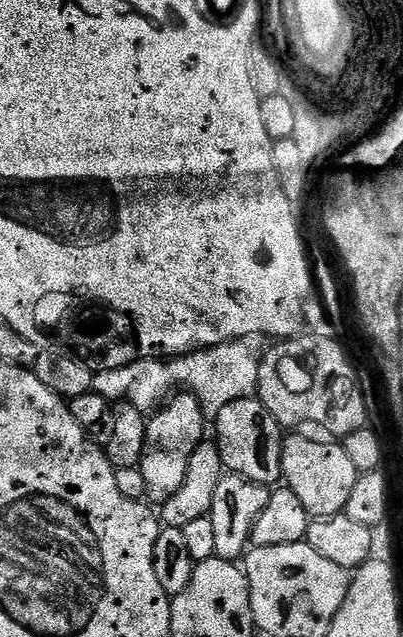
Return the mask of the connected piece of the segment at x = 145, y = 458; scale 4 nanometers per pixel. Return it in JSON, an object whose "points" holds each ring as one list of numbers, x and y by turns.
{"points":[[194,393,172,394,148,418,145,449,138,467,141,473,145,473,147,499,152,504,161,505,173,497,177,489,181,489,181,481,185,481,185,473,189,469,189,457,193,457,193,449,197,449,197,445,205,439,203,422,203,407]]}

